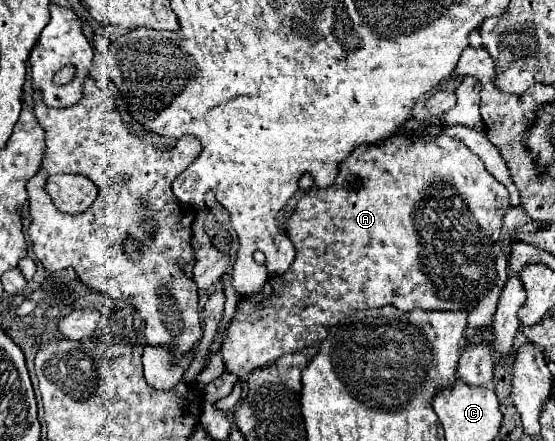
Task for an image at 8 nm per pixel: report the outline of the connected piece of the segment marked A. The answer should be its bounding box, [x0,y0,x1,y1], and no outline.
[222,133,510,377]

